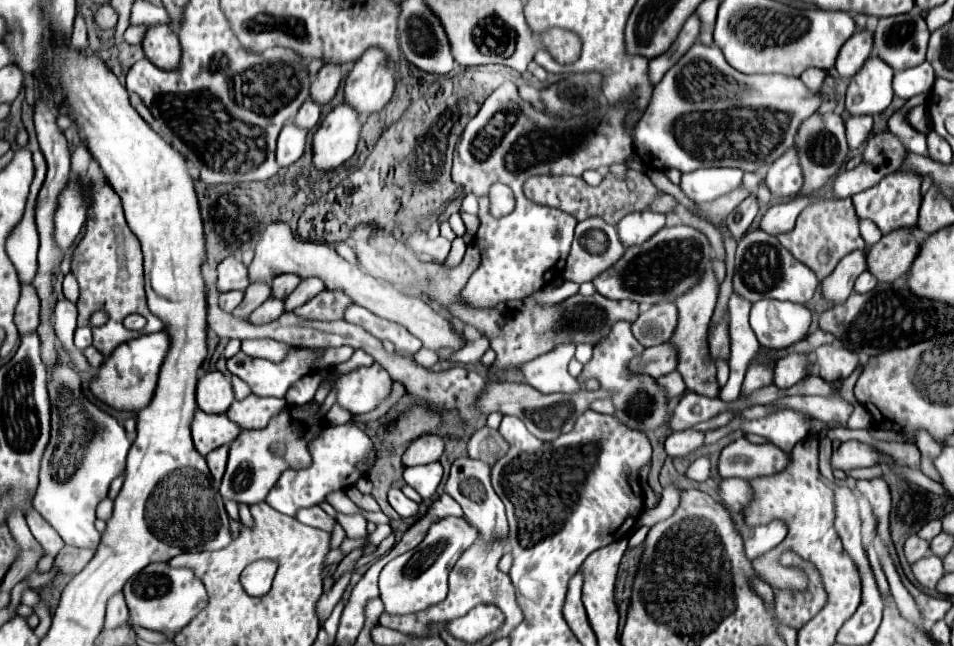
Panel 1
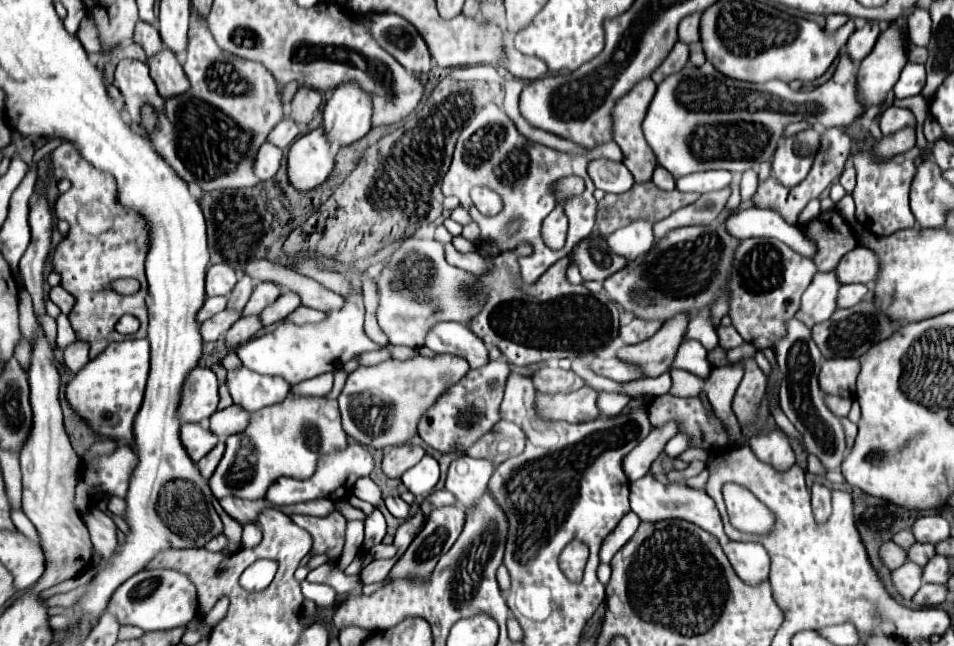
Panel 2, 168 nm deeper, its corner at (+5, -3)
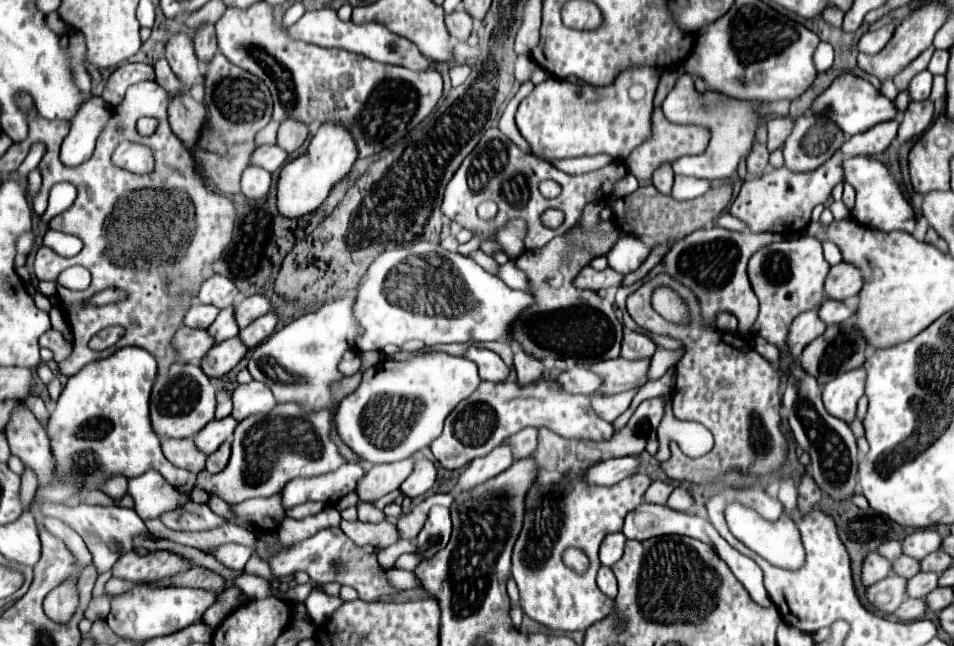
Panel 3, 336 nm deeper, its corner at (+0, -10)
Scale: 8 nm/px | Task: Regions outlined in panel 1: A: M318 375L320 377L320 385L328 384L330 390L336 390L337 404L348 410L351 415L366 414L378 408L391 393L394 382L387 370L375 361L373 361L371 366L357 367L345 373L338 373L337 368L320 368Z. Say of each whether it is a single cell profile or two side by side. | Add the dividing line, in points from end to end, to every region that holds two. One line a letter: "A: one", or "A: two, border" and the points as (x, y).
A: one

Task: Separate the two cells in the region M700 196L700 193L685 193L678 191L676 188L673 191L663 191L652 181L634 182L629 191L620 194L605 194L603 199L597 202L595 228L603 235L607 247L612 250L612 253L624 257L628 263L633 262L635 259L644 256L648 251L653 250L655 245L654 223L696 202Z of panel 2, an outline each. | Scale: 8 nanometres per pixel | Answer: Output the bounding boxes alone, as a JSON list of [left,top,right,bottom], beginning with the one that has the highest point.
[[595,181,701,238],[605,220,653,263]]

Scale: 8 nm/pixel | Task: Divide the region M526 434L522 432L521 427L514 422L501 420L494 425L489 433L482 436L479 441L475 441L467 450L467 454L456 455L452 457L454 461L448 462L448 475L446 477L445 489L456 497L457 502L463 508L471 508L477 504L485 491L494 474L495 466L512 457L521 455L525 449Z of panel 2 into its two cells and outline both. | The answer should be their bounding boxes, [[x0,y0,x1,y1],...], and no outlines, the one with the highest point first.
[[467,420,526,466],[445,454,495,508]]

